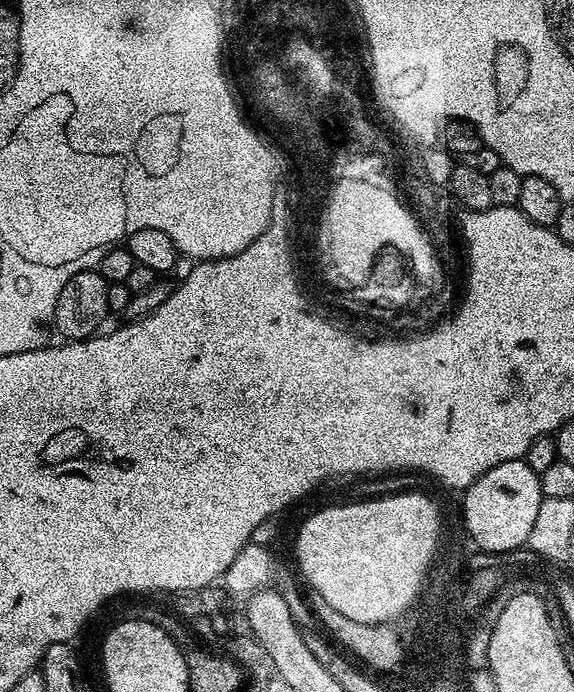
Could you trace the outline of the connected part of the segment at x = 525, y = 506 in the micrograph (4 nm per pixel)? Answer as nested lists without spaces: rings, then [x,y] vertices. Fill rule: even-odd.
[[[523,458],[502,462],[488,472],[483,472],[475,482],[463,493],[464,515],[462,522],[470,526],[469,536],[472,543],[481,552],[507,553],[523,549],[530,538],[530,530],[534,530],[534,521],[538,518],[538,506],[542,499],[540,494],[540,478],[537,472]]]

